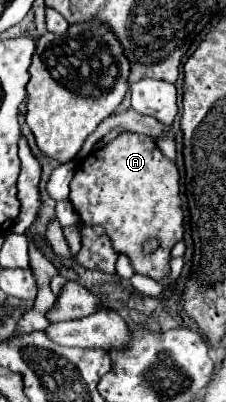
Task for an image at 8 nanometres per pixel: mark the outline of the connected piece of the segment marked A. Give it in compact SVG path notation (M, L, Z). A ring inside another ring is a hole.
M122 133L116 139L112 139L106 147L92 151L78 167L72 183L70 183L70 195L68 195L74 211L78 213L78 223L64 227L64 237L70 245L72 253L78 253L82 247L80 229L86 225L100 225L104 233L110 237L112 247L116 253L124 253L132 261L134 273L162 279L170 275L170 249L182 239L184 227L182 227L182 209L180 209L180 197L178 197L178 169L176 165L156 147L150 135L134 135L134 133ZM150 237L156 237L160 241L160 249L152 253L150 257L142 255L142 243Z

